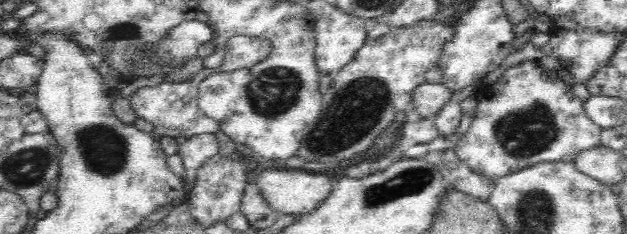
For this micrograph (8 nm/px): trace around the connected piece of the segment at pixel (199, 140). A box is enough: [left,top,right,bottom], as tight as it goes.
[178,134,219,173]

